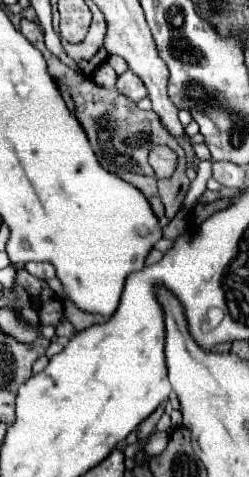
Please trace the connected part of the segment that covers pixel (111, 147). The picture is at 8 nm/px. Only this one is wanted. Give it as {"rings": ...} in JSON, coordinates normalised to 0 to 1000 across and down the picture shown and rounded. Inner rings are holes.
{"rings":[[[112,50],[104,59],[88,59],[88,71],[104,71],[104,80],[177,113],[185,134],[193,134],[193,151],[201,159],[225,168],[233,180],[273,180],[273,193],[297,210],[305,222],[305,247],[329,260],[361,306],[386,319],[386,331],[402,335],[418,356],[442,361],[546,361],[546,365],[578,365],[578,369],[610,369],[610,348],[594,344],[594,323],[627,302],[667,302],[683,306],[707,327],[715,327],[715,369],[667,373],[667,377],[635,377],[635,403],[643,403],[643,419],[667,436],[667,457],[699,457],[699,449],[723,440],[739,411],[763,394],[763,377],[747,369],[747,335],[739,335],[739,314],[723,310],[715,294],[699,285],[683,285],[683,277],[659,268],[651,252],[627,243],[627,235],[570,235],[546,226],[538,214],[522,214],[506,201],[490,201],[466,189],[418,189],[394,184],[361,164],[289,151],[273,138],[257,138],[217,113],[201,113],[177,96],[177,71],[161,67],[161,59],[145,50]]]}

